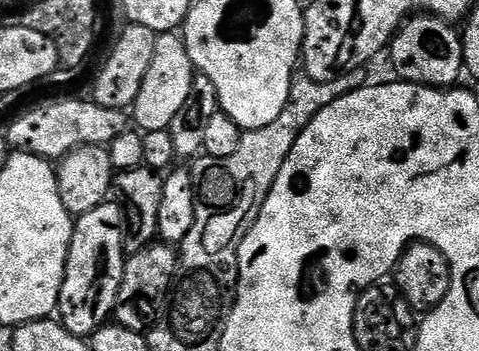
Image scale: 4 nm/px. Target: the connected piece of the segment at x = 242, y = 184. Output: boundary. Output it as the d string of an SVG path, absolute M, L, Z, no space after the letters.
M353 70L336 80L317 82L305 72L295 73L290 81L288 104L284 112L280 112L280 116L272 120L272 124L245 131L240 140L240 148L236 148L232 156L202 156L193 163L193 173L198 176L202 174L202 180L200 176L196 186L195 223L180 245L180 266L183 271L194 270L204 289L218 290L221 286L233 287L237 283L238 249L244 236L260 216L260 208L264 208L264 200L268 200L268 192L272 192L272 184L280 168L284 168L284 160L288 160L292 144L296 144L300 132L304 132L304 128L308 128L308 124L321 110L328 108L328 104L367 85L368 78L364 75L362 70Z

